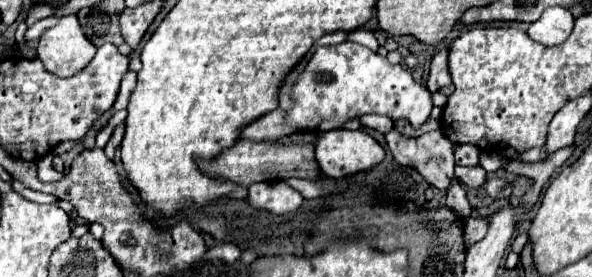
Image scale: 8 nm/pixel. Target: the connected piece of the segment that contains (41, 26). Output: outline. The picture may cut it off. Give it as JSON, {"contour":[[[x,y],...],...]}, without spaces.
{"contour":[[[46,17],[46,19],[42,19],[42,21],[38,21],[38,23],[34,23],[32,27],[28,27],[28,31],[26,31],[26,35],[24,35],[24,41],[26,43],[30,43],[32,39],[38,39],[50,25],[54,25],[58,19],[54,19],[54,17]]]}

